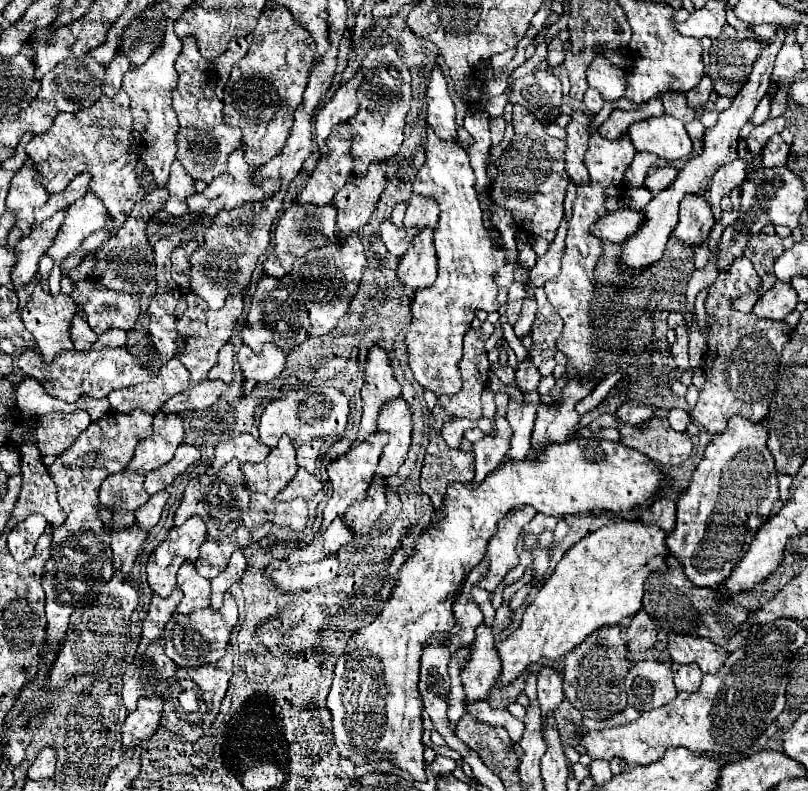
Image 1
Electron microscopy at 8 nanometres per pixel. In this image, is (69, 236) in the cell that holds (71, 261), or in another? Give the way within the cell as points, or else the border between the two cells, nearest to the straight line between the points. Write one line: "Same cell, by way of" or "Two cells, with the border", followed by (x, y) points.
Two cells, with the border (58, 269), (64, 260), (86, 238), (106, 226)

